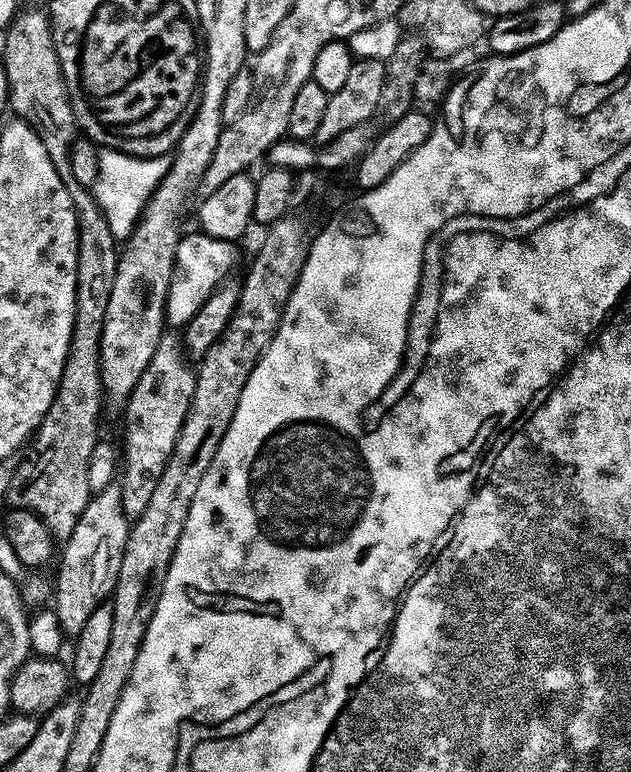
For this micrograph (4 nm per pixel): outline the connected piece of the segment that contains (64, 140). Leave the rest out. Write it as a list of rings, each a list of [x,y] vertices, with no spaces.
[[[40,12],[34,13],[33,16],[17,15],[8,25],[3,33],[5,36],[2,67],[6,70],[9,109],[19,119],[25,120],[38,134],[42,146],[46,146],[46,154],[50,154],[50,162],[54,162],[54,170],[58,170],[62,182],[68,186],[70,202],[76,211],[76,229],[78,230],[76,321],[56,397],[50,410],[44,416],[44,421],[31,437],[32,449],[25,454],[24,461],[20,465],[12,468],[10,492],[13,497],[20,496],[19,503],[42,517],[48,523],[53,537],[63,542],[70,538],[70,534],[74,534],[74,526],[78,526],[78,518],[82,518],[82,510],[86,510],[89,500],[94,495],[90,490],[90,453],[94,451],[98,439],[96,423],[100,420],[100,403],[106,400],[104,384],[100,380],[100,335],[106,318],[106,305],[110,303],[110,290],[114,290],[118,241],[114,238],[114,234],[110,234],[110,226],[98,202],[92,197],[91,191],[85,185],[79,184],[70,170],[68,151],[72,149],[72,141],[77,139],[78,125],[72,109],[72,99],[69,96],[68,87],[64,84],[64,75],[60,69],[53,25],[46,19],[45,13]]]

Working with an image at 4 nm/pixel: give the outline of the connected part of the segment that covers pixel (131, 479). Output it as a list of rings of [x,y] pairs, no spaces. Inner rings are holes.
[[[172,330],[165,331],[154,350],[154,358],[150,358],[150,366],[146,366],[142,378],[138,378],[134,390],[126,397],[122,471],[118,483],[122,510],[130,518],[140,516],[142,510],[146,510],[154,494],[154,486],[158,486],[158,478],[162,478],[162,470],[166,470],[174,442],[178,442],[182,422],[190,410],[196,374],[193,365],[188,365],[188,358],[183,339],[177,333],[175,336]]]

